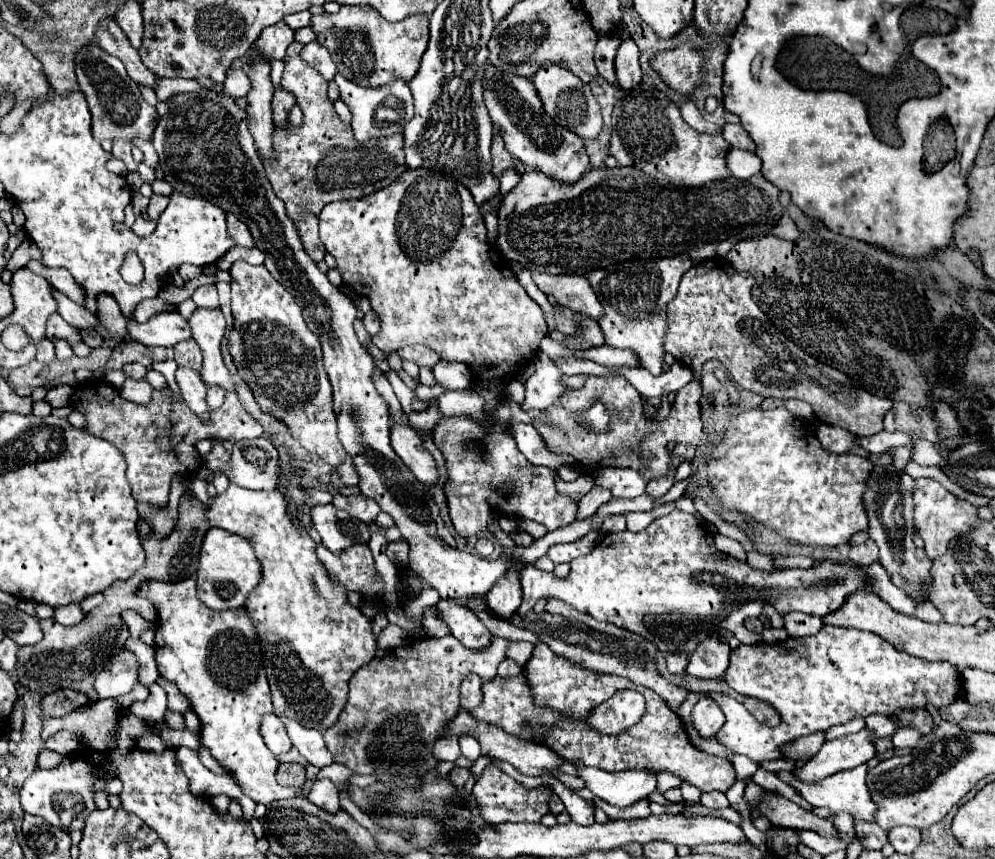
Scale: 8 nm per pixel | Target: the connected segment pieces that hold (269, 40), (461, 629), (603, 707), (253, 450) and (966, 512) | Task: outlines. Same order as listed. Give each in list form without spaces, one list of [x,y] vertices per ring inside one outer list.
[[[278,22],[274,26],[264,28],[260,38],[254,42],[254,46],[242,58],[236,58],[228,66],[226,74],[230,74],[232,70],[246,70],[256,60],[256,56],[270,58],[270,62],[272,60],[284,60],[286,48],[292,44],[292,40],[294,40],[294,30],[288,28],[286,22]]]
[[[440,600],[436,604],[436,616],[448,624],[452,636],[466,648],[484,648],[492,638],[480,618],[468,606],[460,604],[460,600]]]
[[[618,690],[606,702],[594,706],[586,718],[586,726],[600,734],[622,734],[646,712],[646,700],[640,692]]]
[[[266,438],[240,440],[232,448],[230,480],[250,490],[274,490],[278,452]]]
[[[920,478],[914,486],[914,524],[920,530],[920,536],[924,540],[924,552],[928,560],[936,560],[950,548],[952,542],[958,538],[970,534],[978,524],[978,512],[976,506],[972,506],[966,500],[958,500],[954,494],[950,494],[942,484],[938,484],[932,478]]]

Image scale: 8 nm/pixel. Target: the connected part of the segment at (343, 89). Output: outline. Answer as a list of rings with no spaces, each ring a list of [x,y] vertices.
[[[336,74],[334,82],[340,88],[340,98],[346,102],[346,106],[352,112],[350,126],[358,142],[366,142],[370,138],[380,138],[380,136],[394,136],[402,132],[404,124],[414,116],[412,94],[406,82],[394,82],[394,86],[382,86],[382,88],[362,88],[362,86],[354,86],[342,74]]]

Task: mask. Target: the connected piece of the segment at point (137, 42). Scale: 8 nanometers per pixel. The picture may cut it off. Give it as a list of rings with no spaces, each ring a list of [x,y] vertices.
[[[126,2],[124,6],[120,6],[116,22],[122,28],[122,32],[128,36],[130,44],[138,50],[142,46],[142,32],[144,32],[144,22],[138,2]]]

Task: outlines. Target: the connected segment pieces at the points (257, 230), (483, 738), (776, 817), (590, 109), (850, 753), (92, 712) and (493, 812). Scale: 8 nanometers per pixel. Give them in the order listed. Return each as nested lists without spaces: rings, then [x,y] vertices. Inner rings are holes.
[[[202,90],[198,94],[178,94],[168,106],[168,112],[158,120],[152,136],[158,152],[164,178],[182,194],[206,198],[226,212],[236,214],[246,222],[256,246],[266,254],[264,266],[268,272],[296,298],[302,308],[308,328],[318,336],[324,354],[324,370],[332,384],[334,414],[338,420],[338,438],[344,450],[354,460],[360,476],[358,488],[364,496],[378,502],[382,512],[388,512],[402,536],[410,544],[408,566],[434,586],[442,598],[485,596],[512,566],[510,560],[487,560],[482,556],[458,552],[436,534],[438,506],[426,486],[422,486],[404,462],[390,450],[390,412],[386,400],[378,394],[372,382],[374,360],[358,342],[352,322],[356,320],[356,306],[352,300],[336,290],[316,268],[316,262],[304,254],[298,232],[284,212],[284,202],[276,198],[266,178],[264,164],[258,158],[254,140],[248,132],[246,112],[234,104],[234,98],[222,92]]]
[[[462,710],[458,716],[454,718],[454,722],[450,722],[448,726],[448,734],[460,737],[464,734],[473,736],[480,746],[482,746],[482,754],[488,758],[498,758],[498,760],[506,760],[510,762],[518,772],[526,774],[526,776],[542,776],[542,774],[552,774],[552,776],[560,776],[562,774],[562,760],[556,756],[556,752],[552,752],[550,748],[546,748],[544,744],[538,746],[530,746],[528,742],[518,742],[518,738],[510,738],[508,734],[502,734],[502,730],[490,730],[490,726],[472,726],[474,720],[466,711]]]
[[[784,796],[778,798],[766,798],[758,810],[768,816],[772,826],[778,828],[792,828],[792,830],[812,830],[824,838],[836,838],[838,828],[828,818],[818,818],[810,814],[808,810],[800,808],[798,804],[786,800]]]
[[[550,62],[546,66],[540,66],[540,70],[532,76],[532,84],[536,86],[538,98],[542,102],[544,112],[562,128],[574,132],[580,138],[598,138],[602,130],[602,116],[600,116],[600,106],[594,100],[590,86],[584,84],[578,76],[570,74],[568,70],[562,70]]]
[[[864,728],[858,734],[824,742],[824,746],[814,758],[810,758],[804,766],[796,766],[792,770],[796,780],[806,784],[816,784],[830,774],[866,764],[876,754],[874,744],[870,742],[870,736],[872,734]]]
[[[107,698],[89,706],[77,708],[60,718],[46,718],[42,722],[42,740],[48,740],[58,730],[74,732],[80,740],[84,740],[92,750],[106,750],[112,746],[112,734],[118,720],[118,702]]]
[[[492,760],[480,780],[474,784],[474,798],[478,802],[480,814],[484,818],[484,822],[490,824],[502,824],[502,822],[540,822],[540,818],[544,814],[550,812],[548,800],[552,796],[552,788],[550,786],[538,786],[538,788],[524,788],[522,784],[518,784],[516,780],[512,780],[508,774],[504,774],[496,762]]]

